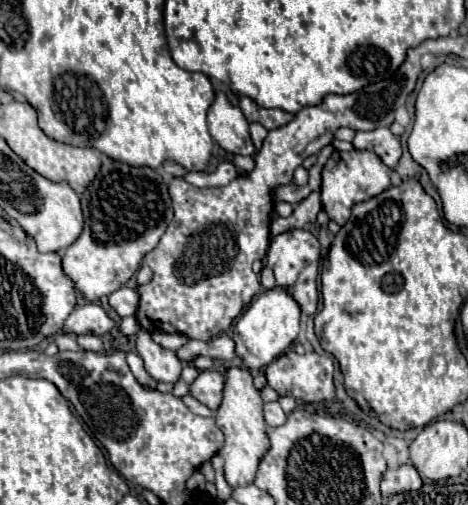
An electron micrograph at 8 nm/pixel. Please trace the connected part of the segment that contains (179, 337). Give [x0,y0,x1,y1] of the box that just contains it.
[151,332,189,350]

